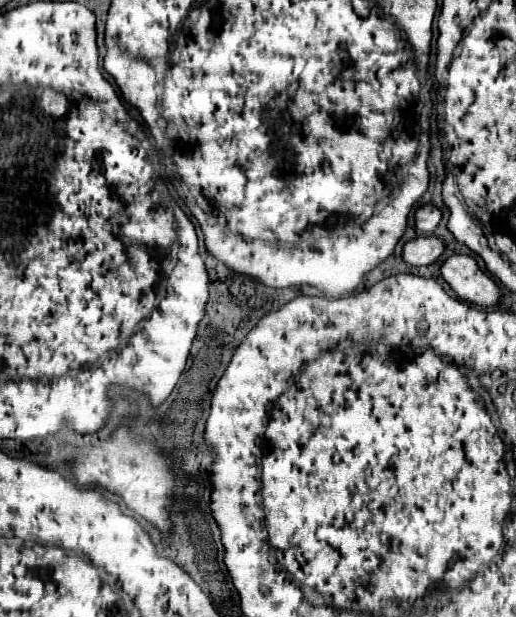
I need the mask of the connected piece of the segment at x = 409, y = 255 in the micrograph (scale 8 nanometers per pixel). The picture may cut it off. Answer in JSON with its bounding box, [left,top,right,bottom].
[402,236,444,266]

